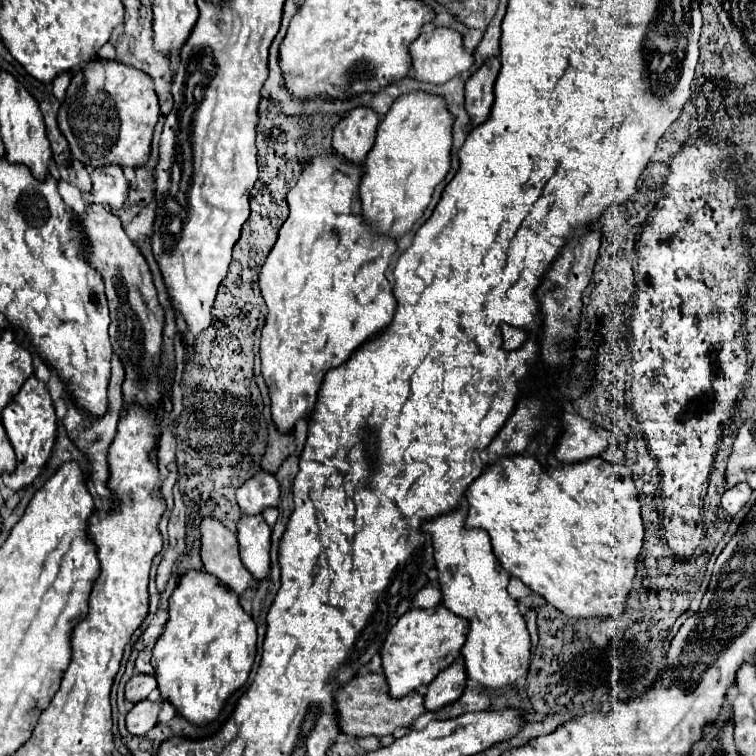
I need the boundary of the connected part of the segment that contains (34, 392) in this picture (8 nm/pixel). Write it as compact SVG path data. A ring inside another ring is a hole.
M34 375L26 379L26 383L22 385L20 393L8 403L8 407L4 407L2 411L2 425L6 429L8 441L16 453L16 471L12 475L4 475L4 485L10 487L12 491L18 491L26 485L30 485L46 467L52 447L56 443L56 413L54 413L54 405L48 393L48 387L44 381L36 379Z

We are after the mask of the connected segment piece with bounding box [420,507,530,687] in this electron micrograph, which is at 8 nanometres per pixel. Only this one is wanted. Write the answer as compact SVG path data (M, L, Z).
M460 507L456 511L424 521L420 529L432 537L438 583L440 583L444 607L470 623L466 643L460 649L470 679L474 679L476 683L484 687L512 687L518 679L526 677L528 665L530 665L530 637L526 631L526 621L522 613L518 611L518 603L506 591L510 577L504 571L504 567L498 563L498 559L494 557L488 533L484 529L466 529L464 519L466 519L466 509Z

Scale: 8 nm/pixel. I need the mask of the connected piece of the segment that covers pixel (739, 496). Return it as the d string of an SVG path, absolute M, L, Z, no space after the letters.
M738 483L736 487L728 489L722 495L722 507L730 517L734 517L750 501L750 495L752 495L752 489L746 483Z

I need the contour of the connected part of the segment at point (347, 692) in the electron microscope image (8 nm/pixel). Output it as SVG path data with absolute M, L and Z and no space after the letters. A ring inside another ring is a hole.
M362 669L358 675L354 675L348 683L344 683L336 693L334 693L334 707L336 707L336 717L340 723L340 731L346 735L354 737L382 737L394 733L398 727L408 727L412 719L424 713L424 703L422 695L416 691L408 697L392 699L386 689L386 679L380 673L370 673Z

